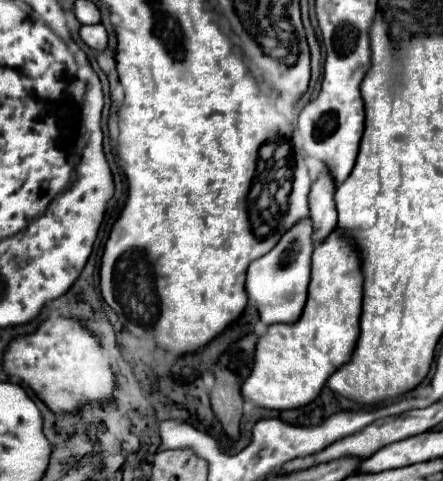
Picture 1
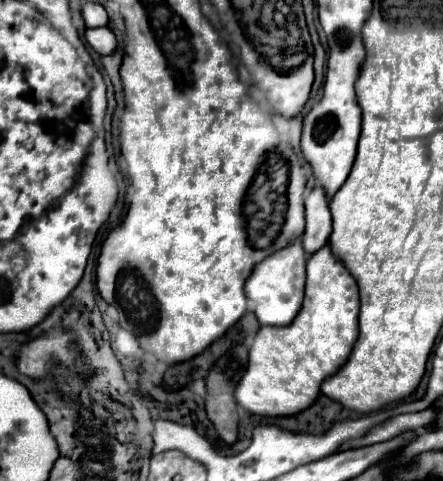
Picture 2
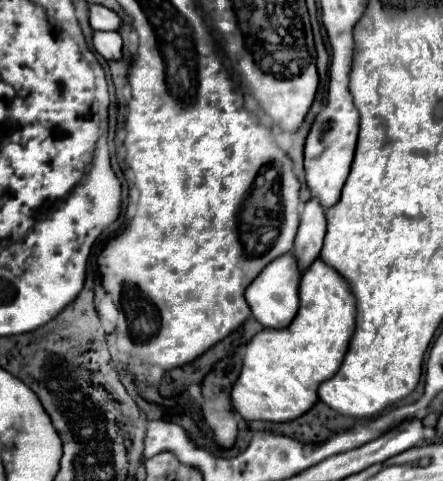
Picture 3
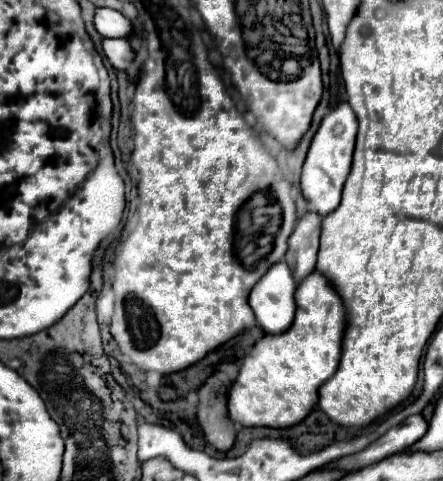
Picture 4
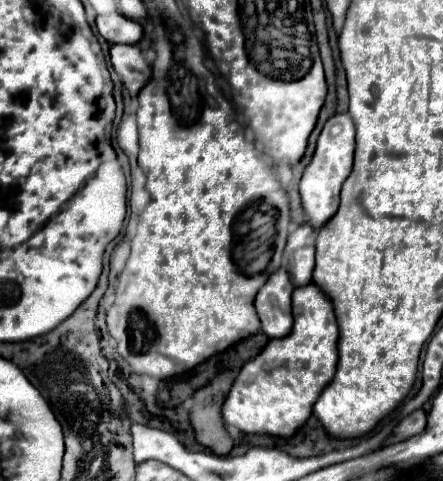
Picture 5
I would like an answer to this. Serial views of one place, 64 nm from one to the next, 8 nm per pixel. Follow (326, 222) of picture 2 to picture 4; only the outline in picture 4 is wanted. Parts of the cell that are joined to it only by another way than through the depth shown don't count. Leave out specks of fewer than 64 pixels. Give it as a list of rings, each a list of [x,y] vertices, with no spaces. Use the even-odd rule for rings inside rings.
[[[306,210],[300,216],[296,230],[288,240],[290,248],[284,258],[294,260],[292,272],[298,282],[316,268],[316,256],[318,256],[318,248],[320,248],[320,224],[322,224],[320,216],[312,210]]]

